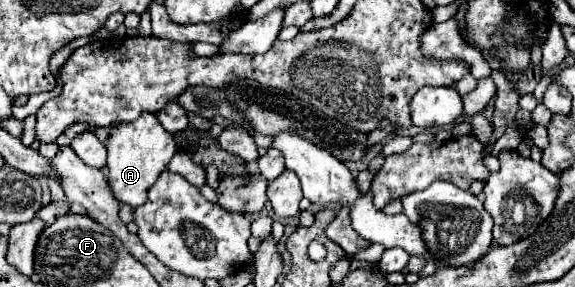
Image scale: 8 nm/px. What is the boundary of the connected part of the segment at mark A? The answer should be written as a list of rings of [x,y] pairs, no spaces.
[[[142,114],[134,122],[124,122],[112,130],[110,140],[106,144],[108,150],[108,182],[118,200],[130,206],[140,206],[146,200],[146,190],[158,180],[162,170],[166,170],[168,162],[176,154],[174,136],[164,130],[158,122],[156,114]]]

